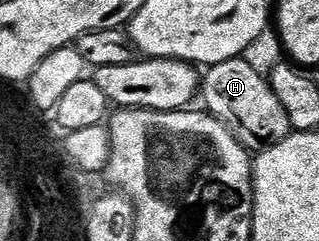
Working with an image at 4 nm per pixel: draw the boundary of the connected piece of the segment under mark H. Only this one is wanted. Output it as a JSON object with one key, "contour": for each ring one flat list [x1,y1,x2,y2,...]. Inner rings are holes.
{"contour":[[238,57,212,64,206,70,209,72,204,72,199,91,203,99,205,95,206,104,204,103,204,106,212,114,218,117,228,117,238,128,241,126,247,134,262,139,262,144,272,145,290,135,293,131,292,123,289,120,287,109,272,87,270,80,264,74,261,76,247,60,248,58]]}

